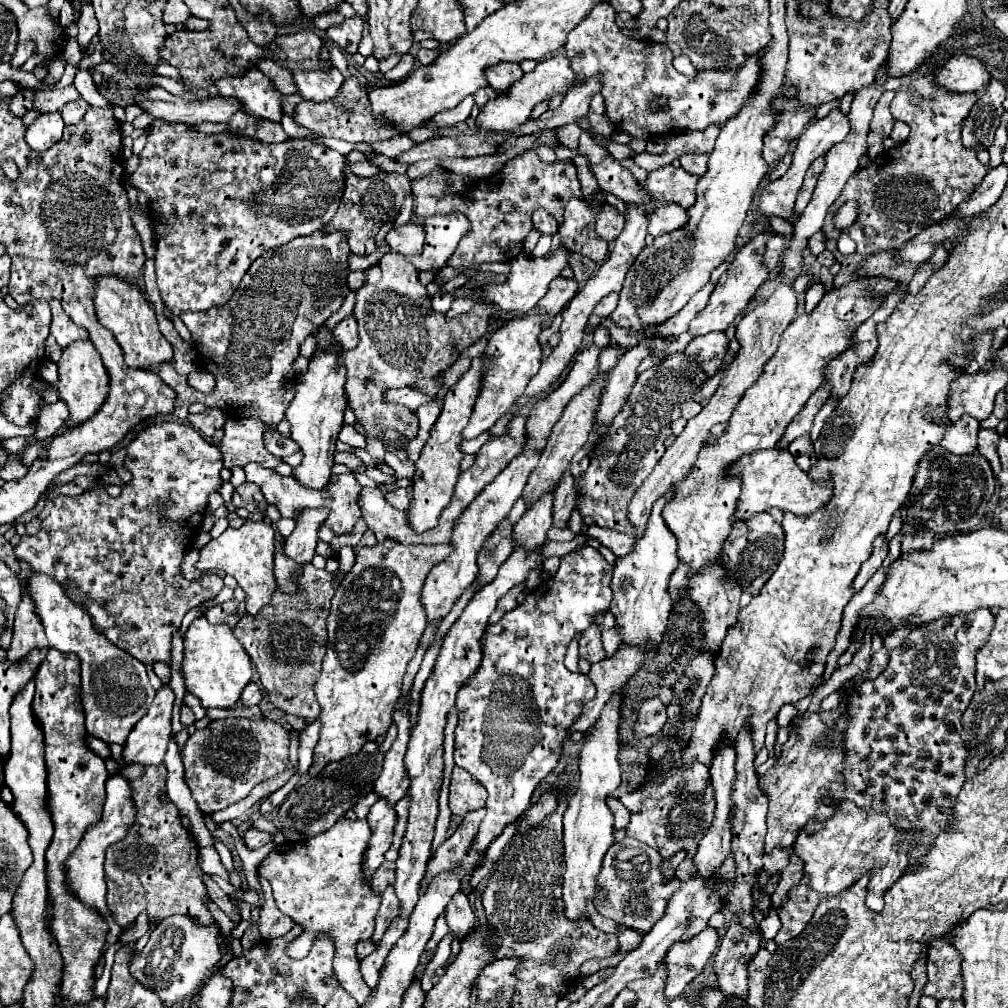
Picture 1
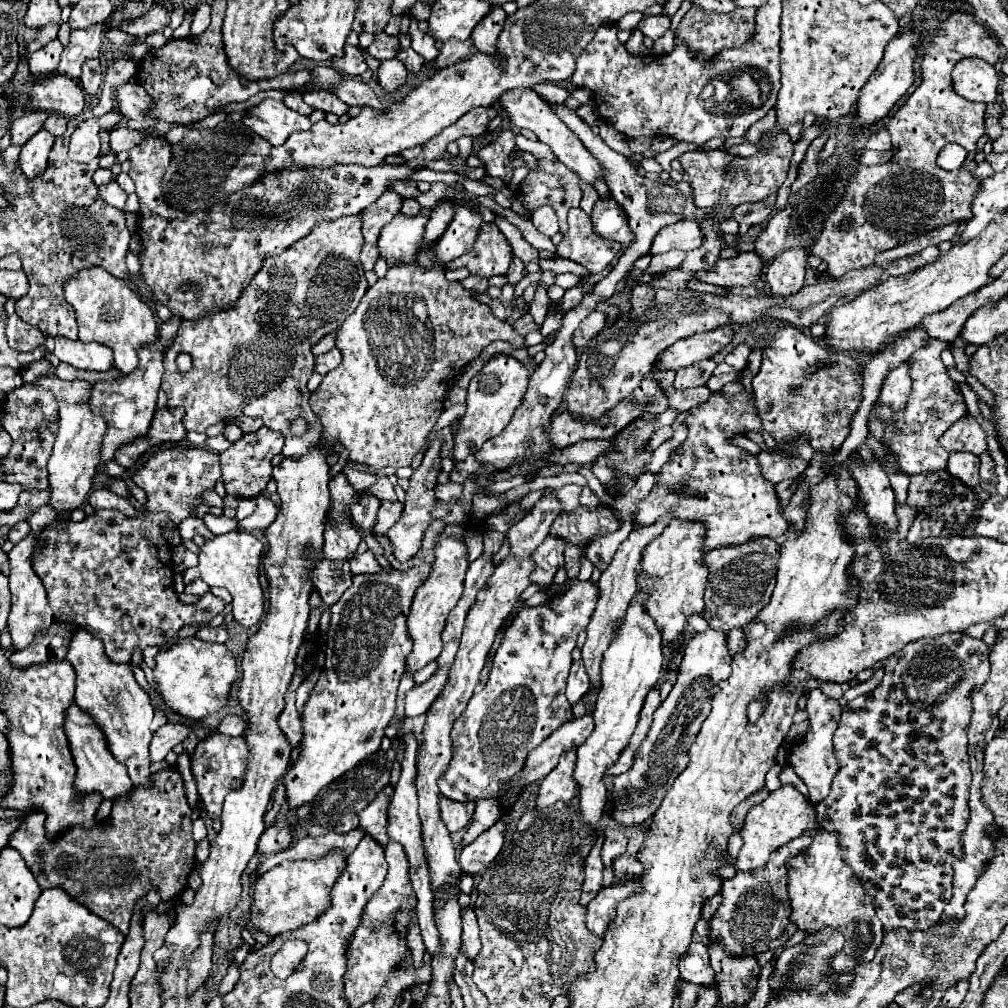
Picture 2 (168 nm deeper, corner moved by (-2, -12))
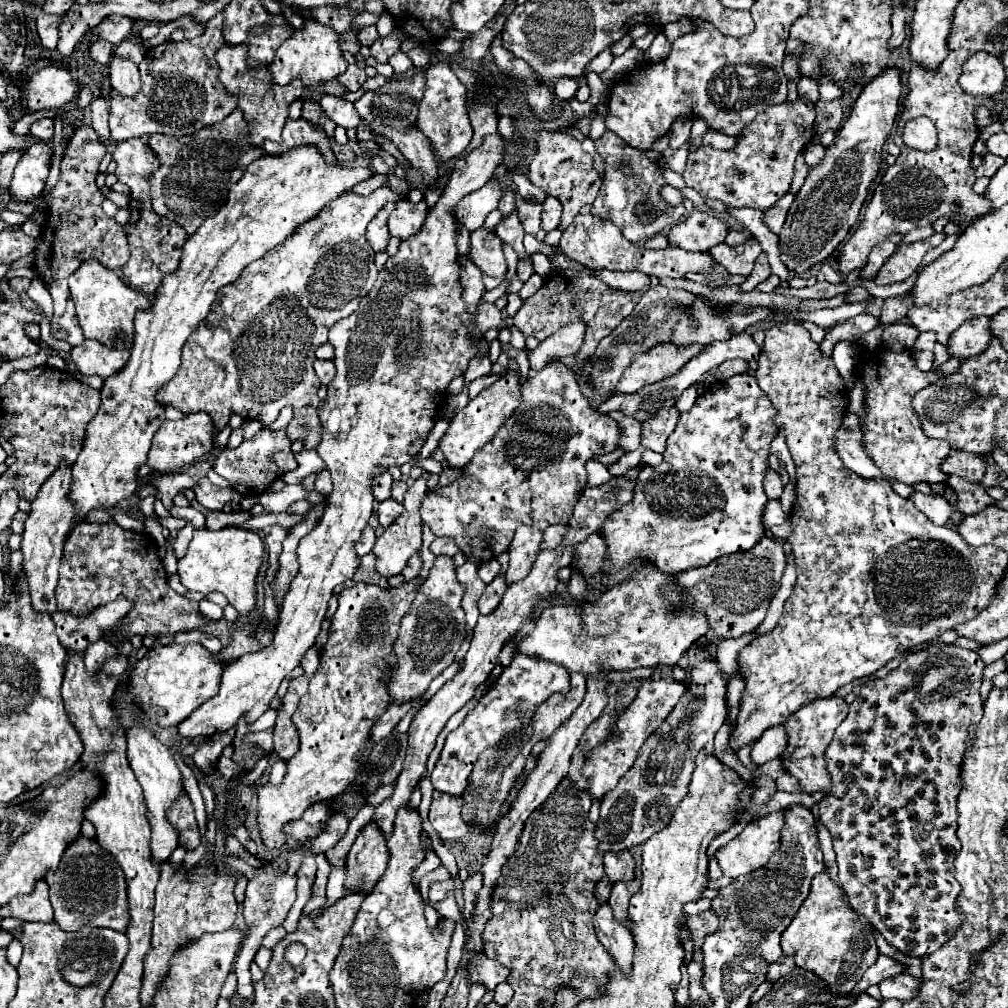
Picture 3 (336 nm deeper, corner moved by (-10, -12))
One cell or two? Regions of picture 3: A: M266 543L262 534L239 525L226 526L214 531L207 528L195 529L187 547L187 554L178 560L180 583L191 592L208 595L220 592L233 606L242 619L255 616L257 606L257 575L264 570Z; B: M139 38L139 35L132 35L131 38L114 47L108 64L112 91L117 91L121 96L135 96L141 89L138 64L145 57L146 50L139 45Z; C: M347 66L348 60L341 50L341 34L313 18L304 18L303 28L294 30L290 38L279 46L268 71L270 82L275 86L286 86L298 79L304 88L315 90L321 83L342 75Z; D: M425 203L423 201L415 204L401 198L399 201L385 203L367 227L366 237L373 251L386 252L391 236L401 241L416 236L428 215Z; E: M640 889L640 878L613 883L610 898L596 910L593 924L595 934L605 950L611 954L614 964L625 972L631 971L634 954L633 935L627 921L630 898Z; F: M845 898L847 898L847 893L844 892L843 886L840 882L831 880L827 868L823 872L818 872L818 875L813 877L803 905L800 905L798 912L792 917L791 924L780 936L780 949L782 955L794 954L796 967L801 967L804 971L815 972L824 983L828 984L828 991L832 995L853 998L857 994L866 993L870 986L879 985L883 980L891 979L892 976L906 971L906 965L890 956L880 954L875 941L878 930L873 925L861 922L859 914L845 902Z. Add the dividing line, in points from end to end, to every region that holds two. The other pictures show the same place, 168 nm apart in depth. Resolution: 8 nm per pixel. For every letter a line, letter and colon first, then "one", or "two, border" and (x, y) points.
A: one
B: two, border (112, 57), (124, 56), (127, 59), (131, 59), (137, 65)
C: one
D: two, border (396, 201), (394, 208), (387, 218), (387, 229), (390, 236)
E: two, border (608, 902), (614, 916), (629, 929)
F: two, border (880, 954), (862, 974), (852, 990), (845, 995)

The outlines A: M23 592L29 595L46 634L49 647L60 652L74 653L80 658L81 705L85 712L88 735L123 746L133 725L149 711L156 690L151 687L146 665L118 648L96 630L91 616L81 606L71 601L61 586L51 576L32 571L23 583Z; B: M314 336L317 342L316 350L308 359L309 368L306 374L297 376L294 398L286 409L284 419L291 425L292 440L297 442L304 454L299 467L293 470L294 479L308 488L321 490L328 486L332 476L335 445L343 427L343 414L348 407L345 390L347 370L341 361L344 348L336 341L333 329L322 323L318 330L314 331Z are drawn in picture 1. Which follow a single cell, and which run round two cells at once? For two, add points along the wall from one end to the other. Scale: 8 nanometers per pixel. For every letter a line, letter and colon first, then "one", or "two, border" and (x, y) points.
A: one
B: one

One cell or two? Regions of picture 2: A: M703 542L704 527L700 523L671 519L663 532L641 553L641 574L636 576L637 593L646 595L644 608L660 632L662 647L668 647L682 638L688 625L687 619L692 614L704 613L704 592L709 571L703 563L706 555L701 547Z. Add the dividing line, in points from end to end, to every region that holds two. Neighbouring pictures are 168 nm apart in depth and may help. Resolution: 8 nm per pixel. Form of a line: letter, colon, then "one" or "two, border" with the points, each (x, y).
A: one

